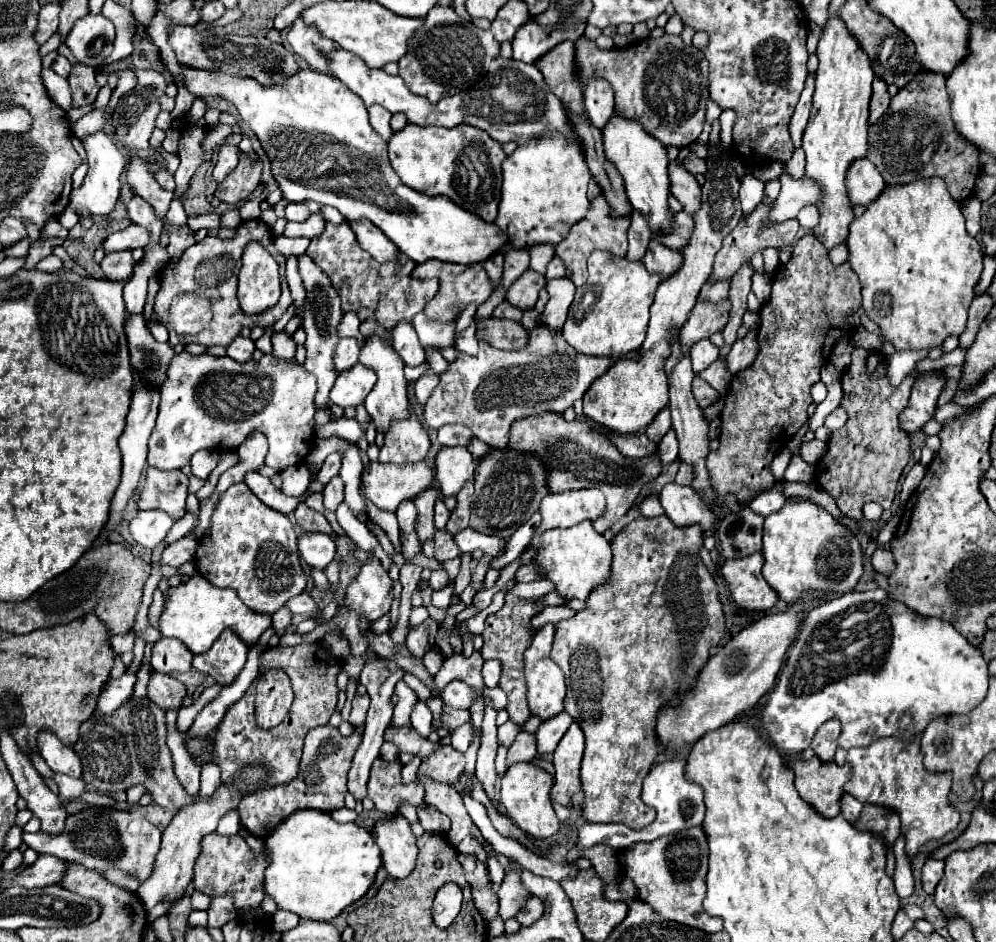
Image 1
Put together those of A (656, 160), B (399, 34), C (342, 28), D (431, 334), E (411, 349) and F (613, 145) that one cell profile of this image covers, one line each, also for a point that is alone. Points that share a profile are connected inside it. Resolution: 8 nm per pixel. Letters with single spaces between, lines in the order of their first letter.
A F
B C
D
E

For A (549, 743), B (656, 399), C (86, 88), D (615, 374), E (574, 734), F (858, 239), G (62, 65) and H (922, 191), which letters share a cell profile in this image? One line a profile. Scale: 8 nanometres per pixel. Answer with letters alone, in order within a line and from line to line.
A
B D
C
E
F H
G

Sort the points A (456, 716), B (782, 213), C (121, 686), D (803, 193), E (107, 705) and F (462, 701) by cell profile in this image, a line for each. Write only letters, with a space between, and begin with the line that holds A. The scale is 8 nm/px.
A
B D
C E
F

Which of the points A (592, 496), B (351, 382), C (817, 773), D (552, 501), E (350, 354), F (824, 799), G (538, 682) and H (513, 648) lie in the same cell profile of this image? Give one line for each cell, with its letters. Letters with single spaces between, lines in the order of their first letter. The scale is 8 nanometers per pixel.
A D
B
C F
E
G
H

